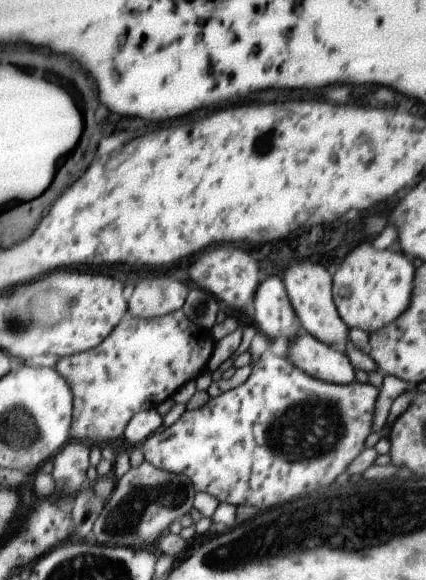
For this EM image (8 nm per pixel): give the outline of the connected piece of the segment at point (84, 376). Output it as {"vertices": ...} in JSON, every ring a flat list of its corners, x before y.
{"vertices":[[183,309,154,319,139,318,134,313,127,312,122,323,98,347,89,352,76,353,75,356,62,357,55,366,59,374,70,381,74,390,75,414,71,437,85,444,91,440,95,446,124,437,127,425,136,414,159,408,167,398,171,399,179,388,183,388,191,380,195,381,197,376,206,370,214,354,215,344,211,330,201,328,193,320,189,320]]}

